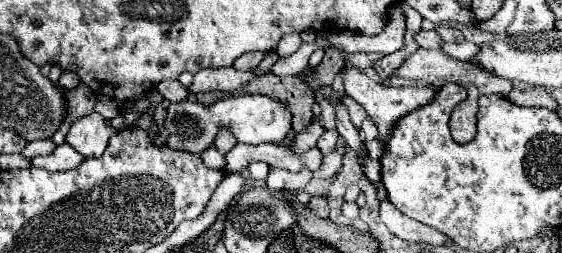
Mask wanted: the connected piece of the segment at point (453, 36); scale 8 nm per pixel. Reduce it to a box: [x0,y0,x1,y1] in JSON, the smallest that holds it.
[434,24,462,42]

